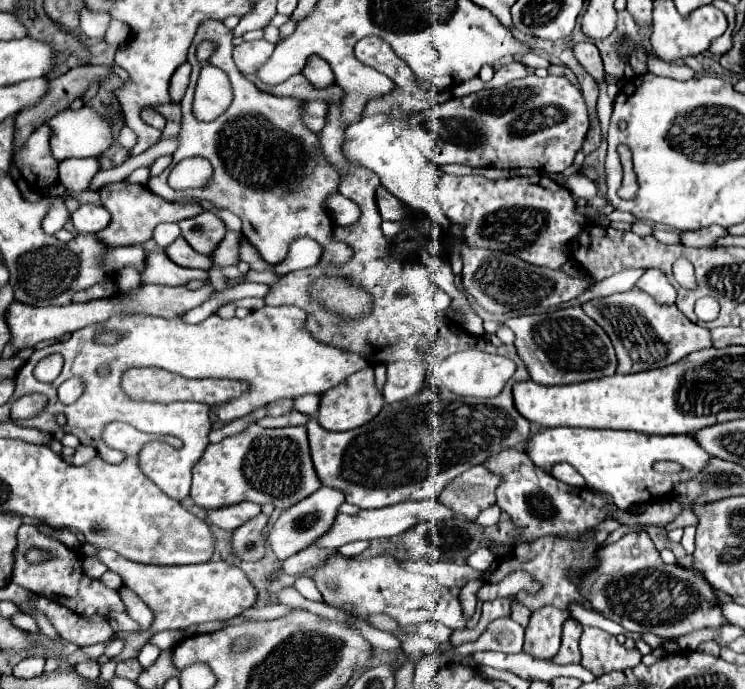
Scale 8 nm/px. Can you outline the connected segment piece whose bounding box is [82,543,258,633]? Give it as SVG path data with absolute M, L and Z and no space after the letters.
M88 543L82 545L82 553L100 557L100 561L104 561L110 571L118 573L124 579L124 585L132 589L154 611L156 617L150 627L152 633L164 629L186 629L190 625L206 621L226 621L250 609L258 599L258 591L244 575L244 571L226 561L211 560L202 564L181 566L138 565L136 561L124 559L114 551L100 551Z

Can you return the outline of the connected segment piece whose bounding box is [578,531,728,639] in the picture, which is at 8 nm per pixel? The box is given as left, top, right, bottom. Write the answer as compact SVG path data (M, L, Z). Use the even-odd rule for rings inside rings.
M646 531L628 533L620 541L602 547L598 563L600 565L592 575L580 577L580 591L590 599L596 611L602 611L604 617L620 623L630 633L640 631L676 639L704 627L728 625L716 591L708 587L704 575L700 575L696 569L666 565L662 559L658 559L658 549Z

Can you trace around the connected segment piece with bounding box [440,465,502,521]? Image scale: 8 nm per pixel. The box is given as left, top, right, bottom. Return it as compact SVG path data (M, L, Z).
M476 465L470 471L456 477L444 489L440 499L444 501L444 505L452 507L456 515L462 515L474 521L482 509L488 509L494 505L492 497L500 483L502 481L496 473L488 471L482 465Z

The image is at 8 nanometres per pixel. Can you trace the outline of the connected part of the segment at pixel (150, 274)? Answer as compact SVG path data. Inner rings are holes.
M150 251L146 257L146 269L142 273L142 283L158 283L158 285L186 285L188 281L208 281L208 271L180 267L168 259L164 251Z

